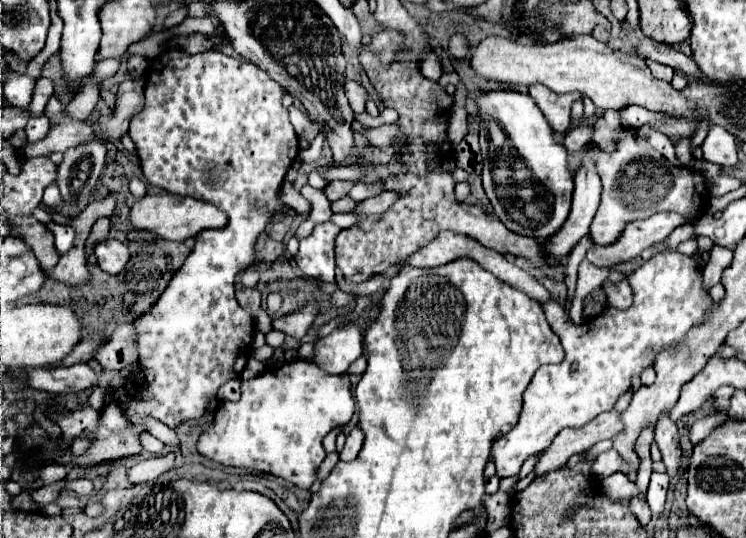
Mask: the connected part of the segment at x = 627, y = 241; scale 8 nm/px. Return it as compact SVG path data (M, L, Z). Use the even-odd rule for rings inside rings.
M658 213L644 221L632 221L624 227L622 235L610 245L592 245L586 259L598 267L610 267L620 261L634 259L652 243L666 239L676 227L684 225L688 219L676 213Z

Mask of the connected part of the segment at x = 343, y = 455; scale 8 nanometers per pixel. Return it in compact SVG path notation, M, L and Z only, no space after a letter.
M354 427L350 431L350 435L346 437L346 443L344 443L344 449L340 451L340 461L354 461L362 449L362 441L364 441L364 435L358 427Z

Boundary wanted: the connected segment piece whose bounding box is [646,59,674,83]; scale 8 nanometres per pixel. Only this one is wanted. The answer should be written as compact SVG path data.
M646 59L646 65L650 67L650 71L652 71L652 75L656 77L656 79L664 79L664 81L672 81L672 77L674 77L674 71L672 71L672 67L668 67L668 65L662 65L662 63L654 63L654 61L650 61L650 59Z

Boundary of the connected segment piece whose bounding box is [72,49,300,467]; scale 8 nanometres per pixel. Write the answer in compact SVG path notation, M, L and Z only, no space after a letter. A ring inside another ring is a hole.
M170 49L152 59L146 73L146 105L132 117L128 131L136 145L142 173L148 183L172 195L190 195L216 205L228 215L228 223L222 229L204 229L196 235L196 247L180 271L172 277L170 287L164 289L156 305L144 313L144 317L134 321L138 331L140 363L154 369L156 379L148 387L148 399L142 397L134 385L120 391L118 397L122 407L126 407L124 415L132 427L112 433L98 425L98 433L92 437L94 445L82 457L74 459L74 465L86 467L140 453L142 445L138 443L138 433L144 429L138 423L138 417L152 415L168 427L188 419L198 419L204 415L208 399L216 397L218 387L228 379L240 377L250 357L254 321L246 311L242 311L234 297L234 279L240 271L254 265L256 239L272 223L274 211L282 207L280 187L300 149L298 135L288 119L288 109L282 105L284 93L284 87L270 79L268 73L254 67L254 63L224 55L216 49L194 55L182 49Z

